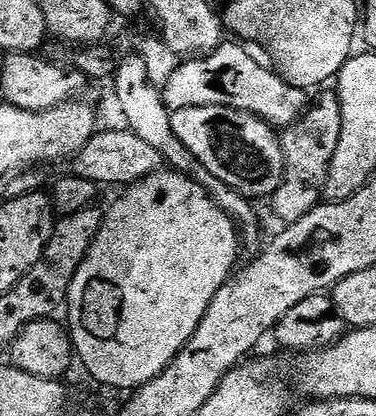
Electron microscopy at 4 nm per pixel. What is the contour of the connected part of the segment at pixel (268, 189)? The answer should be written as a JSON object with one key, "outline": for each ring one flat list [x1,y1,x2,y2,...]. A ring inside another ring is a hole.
{"outline":[[184,107,173,110,170,118,176,139,180,139,220,183,228,183,228,187,251,199,274,196,286,170,282,139,274,126,248,111,232,107]]}

